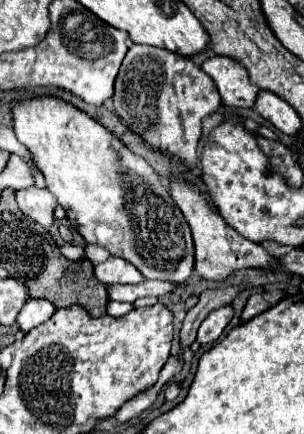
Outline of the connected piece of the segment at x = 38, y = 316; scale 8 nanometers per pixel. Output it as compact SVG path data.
M30 299L20 311L16 323L22 331L30 331L54 315L56 307L48 299Z

